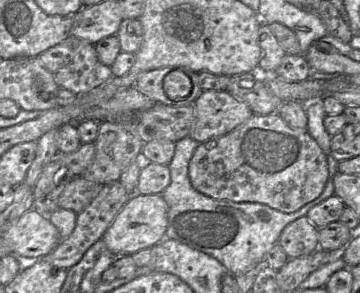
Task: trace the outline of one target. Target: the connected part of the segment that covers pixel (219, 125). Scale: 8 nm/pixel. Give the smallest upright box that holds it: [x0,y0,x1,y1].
[189,91,253,143]

